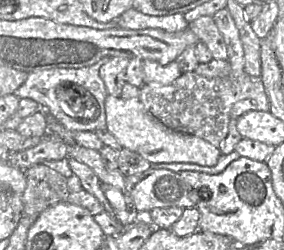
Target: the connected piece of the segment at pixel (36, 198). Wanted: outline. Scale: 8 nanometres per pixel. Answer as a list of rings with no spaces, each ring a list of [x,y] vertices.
[[[35,164],[24,172],[27,186],[23,193],[26,212],[36,218],[50,206],[66,202],[70,191],[67,178],[45,164]]]

